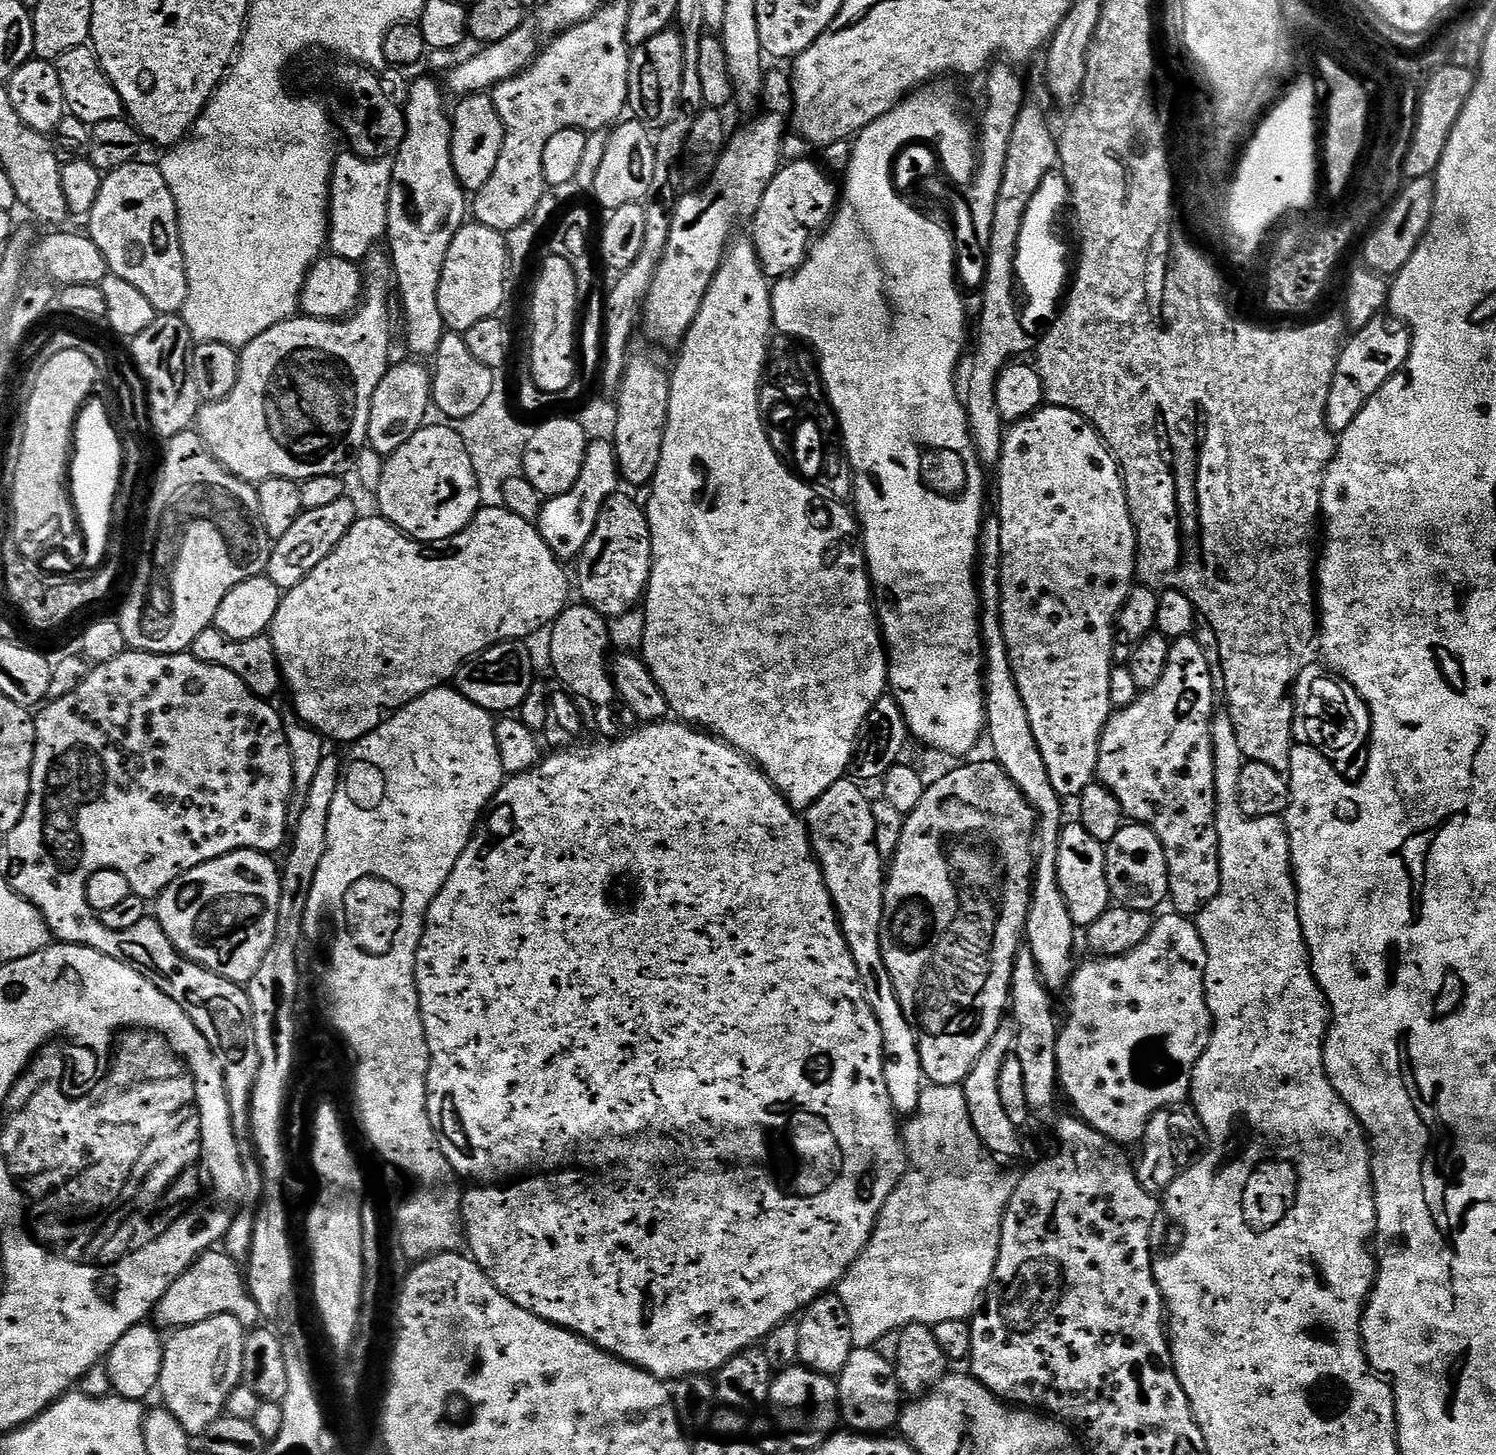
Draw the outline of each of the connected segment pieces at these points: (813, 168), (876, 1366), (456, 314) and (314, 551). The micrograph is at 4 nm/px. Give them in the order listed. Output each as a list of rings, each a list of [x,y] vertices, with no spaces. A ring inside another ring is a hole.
[[[796,158],[781,167],[750,220],[760,264],[769,281],[785,279],[802,266],[817,235],[831,222],[837,203],[837,181],[835,184],[812,158]]]
[[[853,1347],[850,1358],[840,1371],[840,1414],[843,1423],[857,1434],[884,1434],[897,1423],[902,1411],[902,1393],[896,1380],[893,1361],[876,1353],[875,1347]]]
[[[475,222],[465,223],[458,234],[454,234],[454,242],[450,242],[450,250],[442,266],[442,278],[438,282],[438,310],[442,310],[445,329],[463,334],[474,326],[474,322],[497,315],[504,304],[508,283],[508,241],[505,233]]]
[[[345,498],[334,502],[331,506],[321,506],[318,510],[305,510],[301,512],[300,517],[290,526],[287,534],[282,534],[280,540],[275,541],[270,554],[267,575],[282,590],[287,590],[298,586],[322,562],[322,558],[329,556],[346,538],[350,526],[358,518],[356,504],[351,498]]]

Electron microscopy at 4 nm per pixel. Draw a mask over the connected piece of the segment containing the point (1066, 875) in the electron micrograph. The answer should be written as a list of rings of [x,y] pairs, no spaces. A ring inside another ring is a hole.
[[[1079,822],[1065,823],[1060,829],[1060,846],[1056,855],[1056,865],[1058,866],[1058,880],[1070,910],[1070,918],[1077,926],[1086,930],[1091,924],[1098,922],[1098,918],[1102,918],[1102,914],[1106,914],[1113,903],[1112,891],[1108,885],[1108,854],[1106,845],[1098,842],[1098,838],[1094,838],[1094,834],[1090,834],[1090,830],[1083,828]]]

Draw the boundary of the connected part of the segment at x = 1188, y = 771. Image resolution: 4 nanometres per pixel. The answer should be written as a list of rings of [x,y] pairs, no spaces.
[[[1186,635],[1182,637],[1178,637],[1174,640],[1172,649],[1170,650],[1170,658],[1168,659],[1168,666],[1166,668],[1166,674],[1162,676],[1162,682],[1158,682],[1158,686],[1154,686],[1154,690],[1152,692],[1140,692],[1137,699],[1133,704],[1126,705],[1121,707],[1119,710],[1113,711],[1111,719],[1108,720],[1108,724],[1104,728],[1104,734],[1100,739],[1100,758],[1099,764],[1096,767],[1096,774],[1099,780],[1099,783],[1106,785],[1109,790],[1114,794],[1116,798],[1118,798],[1120,805],[1122,806],[1122,810],[1124,811],[1125,817],[1129,821],[1135,822],[1137,824],[1144,824],[1150,830],[1154,830],[1154,834],[1158,834],[1158,838],[1162,842],[1162,848],[1166,850],[1166,860],[1168,862],[1168,890],[1170,893],[1170,904],[1173,904],[1175,911],[1179,913],[1181,916],[1187,916],[1189,918],[1195,918],[1199,916],[1201,910],[1207,906],[1211,902],[1211,900],[1216,897],[1218,894],[1218,890],[1220,889],[1220,843],[1218,842],[1218,826],[1216,825],[1216,750],[1215,746],[1212,744],[1212,723],[1214,721],[1214,717],[1217,715],[1216,712],[1216,688],[1218,692],[1218,684],[1212,681],[1212,668],[1214,672],[1214,664],[1208,661],[1208,656],[1204,653],[1204,648],[1199,644],[1198,641],[1195,640],[1195,635]]]

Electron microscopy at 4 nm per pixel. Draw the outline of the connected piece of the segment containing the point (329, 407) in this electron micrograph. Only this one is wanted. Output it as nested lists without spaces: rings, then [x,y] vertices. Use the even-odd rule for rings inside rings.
[[[380,250],[373,251],[366,261],[366,295],[360,307],[351,316],[343,320],[318,320],[315,316],[300,314],[291,320],[284,320],[278,326],[270,326],[270,330],[258,334],[258,338],[254,338],[250,343],[244,345],[239,353],[240,373],[234,390],[230,390],[230,394],[225,400],[205,403],[201,407],[198,417],[198,431],[204,440],[204,445],[212,451],[212,457],[219,464],[224,465],[227,472],[234,473],[239,480],[249,482],[259,482],[270,478],[286,478],[303,482],[319,476],[344,476],[355,469],[356,458],[359,456],[361,448],[368,443],[367,426],[370,424],[374,392],[390,367],[388,355],[392,352],[392,320],[388,317],[388,284],[390,288],[393,276],[391,259],[385,253],[383,256]]]

